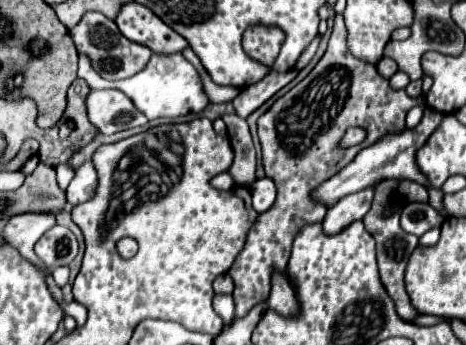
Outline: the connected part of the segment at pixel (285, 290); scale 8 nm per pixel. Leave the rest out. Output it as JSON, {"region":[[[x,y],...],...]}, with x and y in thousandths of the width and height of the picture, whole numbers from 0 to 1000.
{"region":[[[601,783],[584,788],[584,841],[575,858],[575,893],[588,893],[609,916],[627,916],[639,904],[631,835],[622,829],[622,812]]]}

